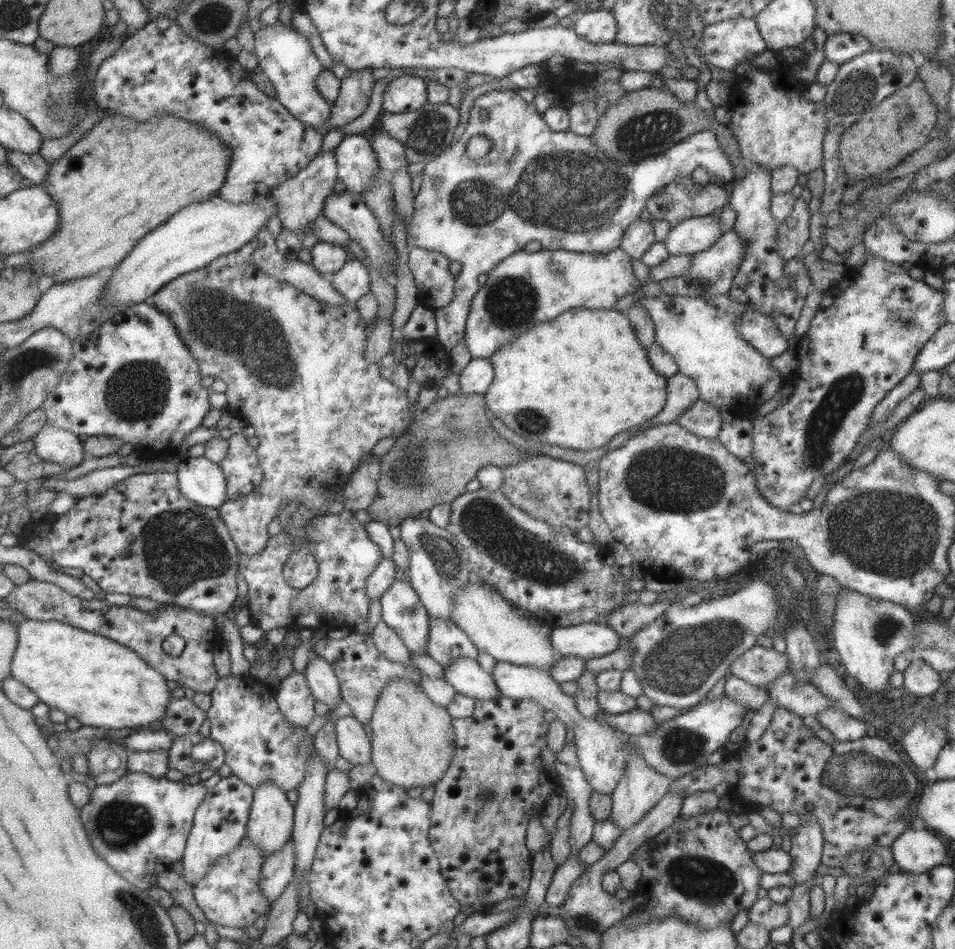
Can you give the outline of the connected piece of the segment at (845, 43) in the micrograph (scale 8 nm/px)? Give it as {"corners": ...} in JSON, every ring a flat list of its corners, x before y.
{"corners":[[847,32,828,34,825,44,823,44,823,54,825,56,823,60,841,66,847,60,852,60,855,56,872,49,871,44,867,42,867,38,861,36,861,34,849,34]]}

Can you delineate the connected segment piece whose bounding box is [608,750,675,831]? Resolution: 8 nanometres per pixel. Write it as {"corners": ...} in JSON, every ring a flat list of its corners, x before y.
{"corners":[[632,750,626,760,625,773,610,794,612,803,608,818,619,830,627,830,630,826,637,824,639,819,643,818,659,802,659,799,667,793,669,784,673,780,675,779,655,773,646,765,638,750]]}

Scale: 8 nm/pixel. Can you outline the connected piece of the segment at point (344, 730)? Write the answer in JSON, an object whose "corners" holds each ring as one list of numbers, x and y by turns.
{"corners":[[344,716,333,725,338,754,349,764,367,764,372,751,370,737,363,731,362,724,350,716]]}

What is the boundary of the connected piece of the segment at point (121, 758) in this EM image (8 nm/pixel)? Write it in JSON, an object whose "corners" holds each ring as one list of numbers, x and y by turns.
{"corners":[[106,740,94,742,86,754,87,775,96,785,109,784,125,775,127,749]]}

